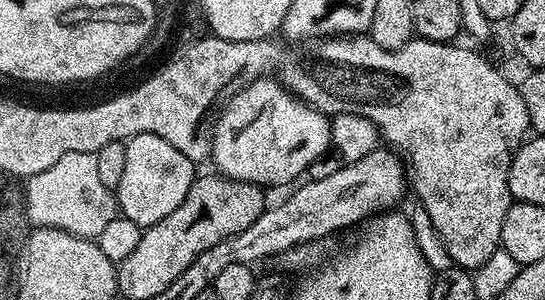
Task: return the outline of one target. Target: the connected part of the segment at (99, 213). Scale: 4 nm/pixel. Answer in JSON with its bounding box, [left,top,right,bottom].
[23,153,119,240]

